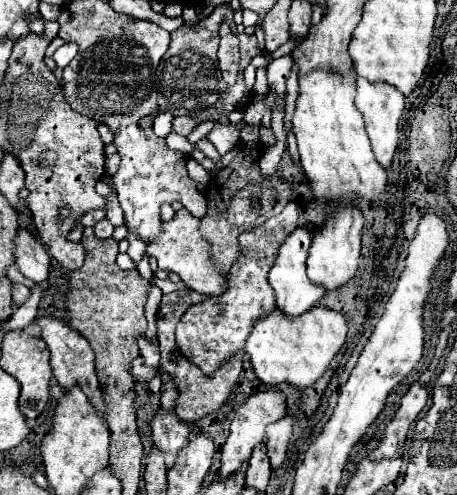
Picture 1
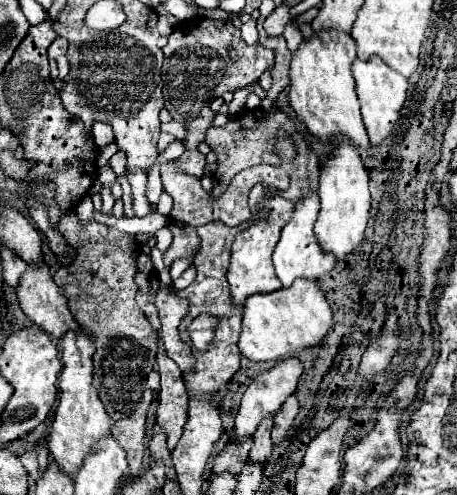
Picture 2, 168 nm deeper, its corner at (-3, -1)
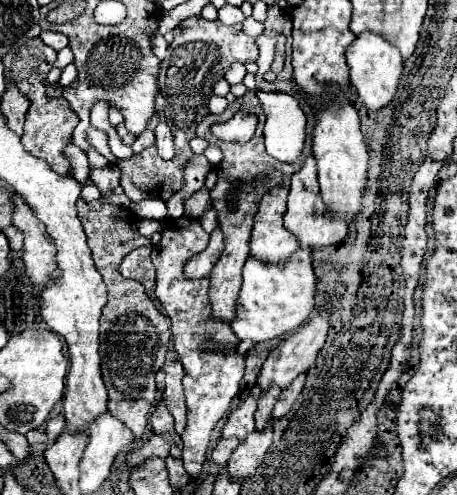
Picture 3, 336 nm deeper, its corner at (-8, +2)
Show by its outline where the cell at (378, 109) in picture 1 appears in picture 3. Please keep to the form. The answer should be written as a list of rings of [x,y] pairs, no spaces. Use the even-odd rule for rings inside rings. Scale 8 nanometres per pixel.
[[[364,33],[364,37],[358,37],[348,47],[346,61],[350,67],[350,81],[356,87],[356,93],[360,95],[368,111],[376,113],[394,101],[398,91],[398,81],[404,69],[404,59],[400,57],[400,51],[394,45],[390,45],[382,37],[376,37],[374,33]]]

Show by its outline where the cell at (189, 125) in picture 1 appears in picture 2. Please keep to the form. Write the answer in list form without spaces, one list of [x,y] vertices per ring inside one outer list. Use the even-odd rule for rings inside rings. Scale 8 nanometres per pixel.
[[[171,120],[171,122],[167,122],[167,124],[161,124],[161,132],[167,132],[167,134],[171,134],[171,136],[177,138],[177,140],[183,140],[183,136],[185,136],[183,124],[179,124],[179,122],[175,122],[175,120]]]

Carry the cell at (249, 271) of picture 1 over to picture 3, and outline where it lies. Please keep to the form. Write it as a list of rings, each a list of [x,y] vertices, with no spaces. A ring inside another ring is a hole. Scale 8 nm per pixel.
[[[286,187],[270,189],[258,205],[254,229],[250,239],[250,257],[266,265],[282,265],[298,249],[296,239],[284,229],[282,217],[286,213]]]

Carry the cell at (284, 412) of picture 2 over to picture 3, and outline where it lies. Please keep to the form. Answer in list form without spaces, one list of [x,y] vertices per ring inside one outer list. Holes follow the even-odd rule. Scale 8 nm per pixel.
[[[306,375],[296,377],[296,381],[292,381],[292,385],[288,385],[288,389],[284,389],[284,391],[280,393],[280,401],[274,405],[274,413],[272,413],[274,419],[284,417],[284,415],[292,409],[294,401],[298,399],[298,395],[300,395],[302,389],[304,389],[304,379],[306,379]]]

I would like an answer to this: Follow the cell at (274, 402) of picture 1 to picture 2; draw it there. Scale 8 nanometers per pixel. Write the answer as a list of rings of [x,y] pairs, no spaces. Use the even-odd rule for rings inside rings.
[[[287,358],[287,360],[281,360],[279,364],[275,364],[273,368],[269,368],[267,372],[259,374],[251,386],[245,390],[243,394],[243,400],[241,400],[241,408],[237,412],[237,418],[235,418],[235,438],[237,440],[243,440],[245,436],[253,436],[259,422],[269,416],[269,414],[275,414],[281,404],[285,402],[287,396],[291,396],[297,388],[297,382],[303,374],[303,364],[299,358]]]

